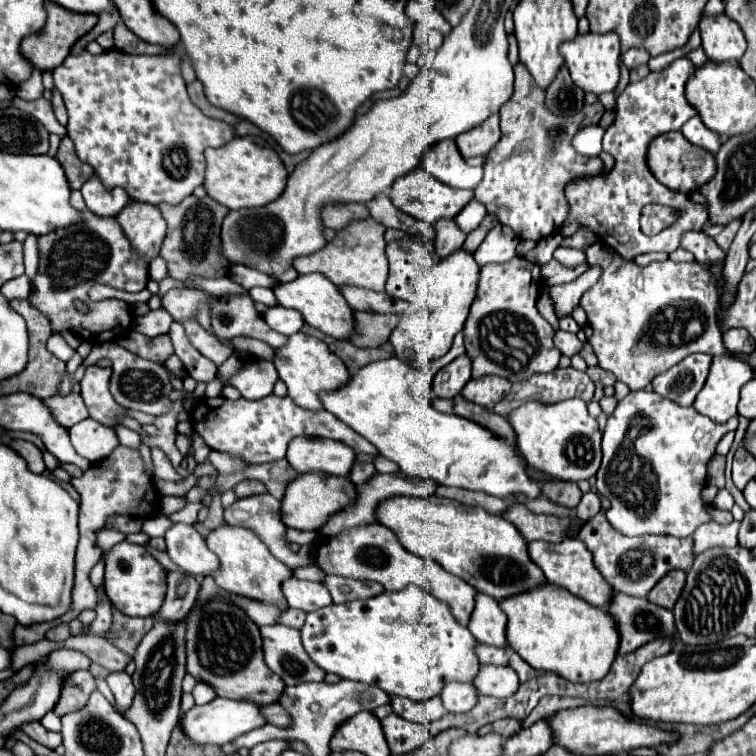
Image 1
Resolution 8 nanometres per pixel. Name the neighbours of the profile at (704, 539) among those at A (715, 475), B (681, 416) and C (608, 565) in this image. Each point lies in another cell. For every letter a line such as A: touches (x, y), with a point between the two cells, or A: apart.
A: apart
B: touches (702, 524)
C: touches (692, 547)

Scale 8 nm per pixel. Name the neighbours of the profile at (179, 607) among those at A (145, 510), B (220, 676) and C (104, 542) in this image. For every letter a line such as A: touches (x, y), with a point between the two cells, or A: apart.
A: apart
B: touches (191, 610)
C: apart

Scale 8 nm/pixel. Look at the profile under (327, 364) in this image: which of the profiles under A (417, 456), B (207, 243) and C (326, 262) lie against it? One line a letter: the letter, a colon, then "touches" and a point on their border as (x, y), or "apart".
A: touches (331, 390)
B: apart
C: apart

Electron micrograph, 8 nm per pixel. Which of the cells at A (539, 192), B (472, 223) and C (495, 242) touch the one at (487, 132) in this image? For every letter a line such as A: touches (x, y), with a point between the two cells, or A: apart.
A: touches (500, 135)
B: apart
C: apart

